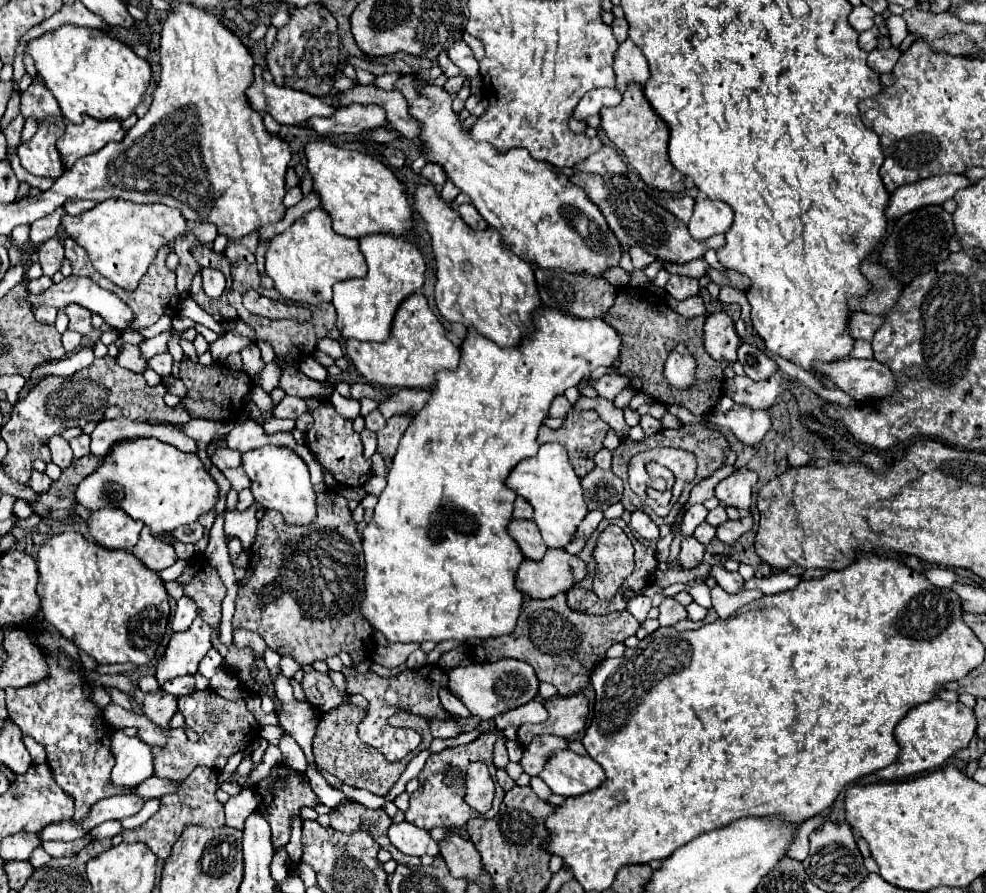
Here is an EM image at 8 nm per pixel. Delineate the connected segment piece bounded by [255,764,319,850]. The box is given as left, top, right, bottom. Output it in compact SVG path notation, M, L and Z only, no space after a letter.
M283 764L273 768L271 774L263 780L259 780L255 784L255 790L257 794L261 796L261 806L259 806L259 812L265 816L265 820L269 822L271 826L271 842L273 842L273 848L279 850L283 848L287 842L289 842L289 836L291 836L291 822L295 816L301 814L301 808L315 808L319 798L315 796L315 792L311 790L309 786L309 778L307 774L303 772L295 772L293 768L285 768Z

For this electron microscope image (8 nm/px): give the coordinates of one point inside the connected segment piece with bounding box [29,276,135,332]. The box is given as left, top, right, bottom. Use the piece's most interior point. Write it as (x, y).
(73, 290)

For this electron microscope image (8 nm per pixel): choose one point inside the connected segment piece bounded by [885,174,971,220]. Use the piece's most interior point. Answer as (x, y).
(936, 190)

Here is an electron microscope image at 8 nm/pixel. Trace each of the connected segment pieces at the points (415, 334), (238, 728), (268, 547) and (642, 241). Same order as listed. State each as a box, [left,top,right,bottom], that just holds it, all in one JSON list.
[[345,292,459,390],[105,690,259,780],[233,490,375,666],[569,172,725,264]]

